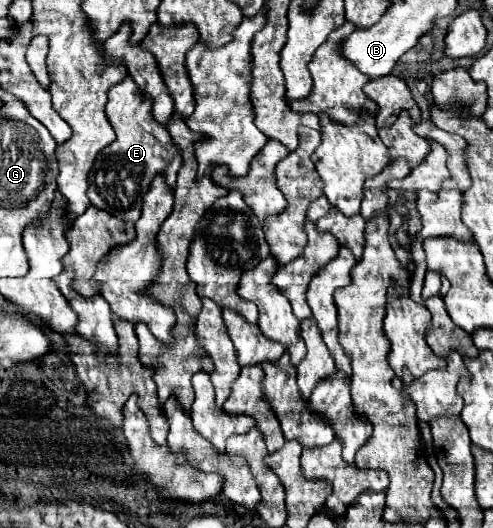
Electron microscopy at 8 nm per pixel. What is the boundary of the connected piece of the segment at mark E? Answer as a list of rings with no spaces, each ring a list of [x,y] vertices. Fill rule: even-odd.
[[[125,76],[119,84],[109,90],[107,100],[107,118],[117,134],[115,142],[99,152],[91,170],[89,170],[89,188],[87,196],[93,206],[113,212],[129,222],[137,222],[141,212],[143,194],[149,190],[153,176],[165,174],[169,186],[175,186],[177,170],[181,168],[179,148],[173,144],[167,128],[157,122],[151,114],[153,100],[145,96],[131,76]]]

